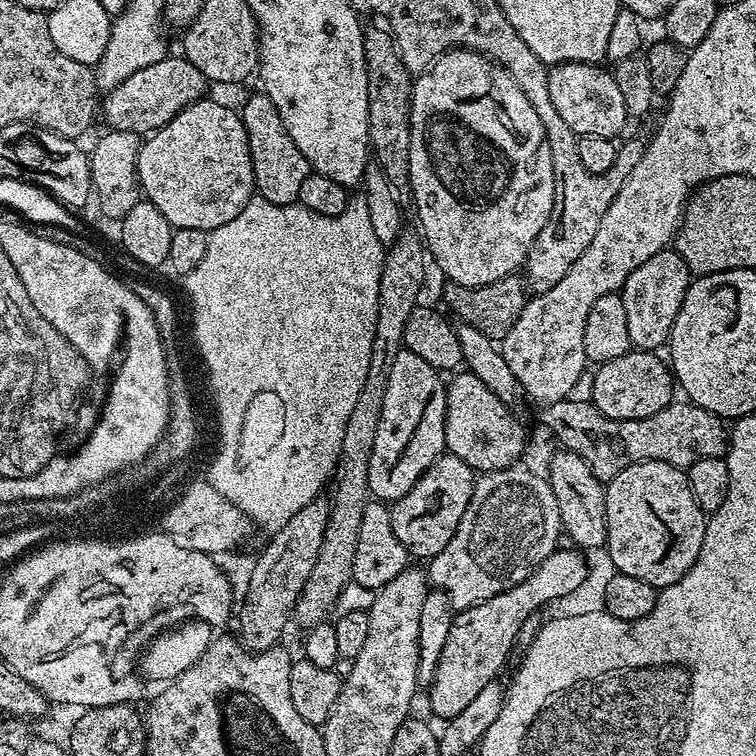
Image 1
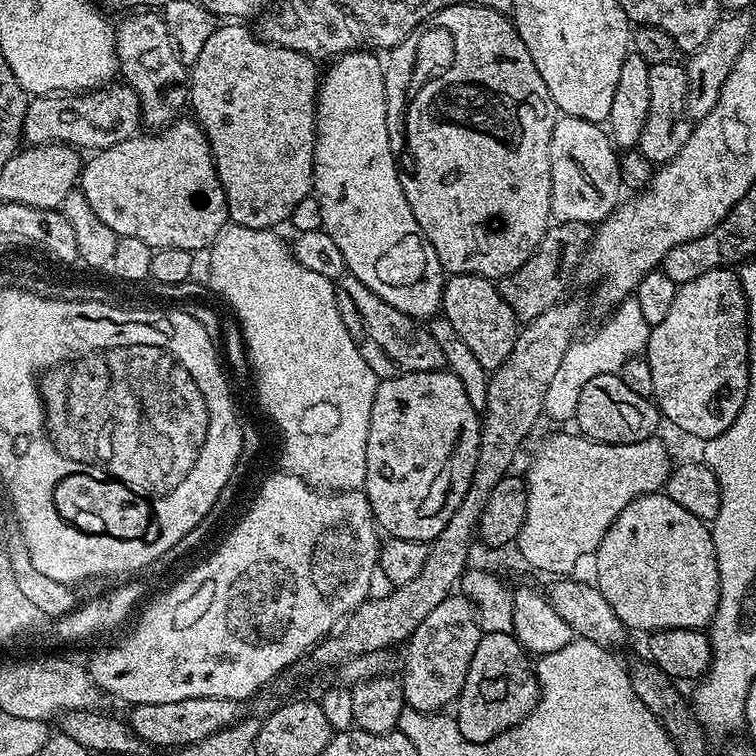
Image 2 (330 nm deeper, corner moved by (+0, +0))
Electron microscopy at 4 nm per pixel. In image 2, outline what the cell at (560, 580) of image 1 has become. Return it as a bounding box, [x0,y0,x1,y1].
[454,632,540,744]

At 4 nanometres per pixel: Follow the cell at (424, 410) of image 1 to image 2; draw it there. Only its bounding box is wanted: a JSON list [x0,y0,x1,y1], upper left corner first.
[362,370,482,542]

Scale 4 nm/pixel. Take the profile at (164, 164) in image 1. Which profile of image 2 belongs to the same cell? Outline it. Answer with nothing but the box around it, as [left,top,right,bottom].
[78,118,228,254]

